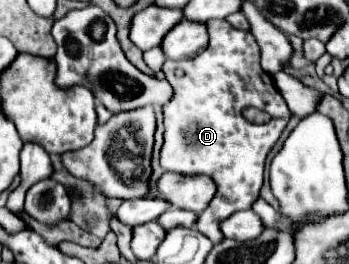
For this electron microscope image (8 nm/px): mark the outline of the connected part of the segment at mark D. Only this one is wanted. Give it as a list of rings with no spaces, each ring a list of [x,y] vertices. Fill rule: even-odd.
[[[209,19],[207,23],[209,33],[209,45],[203,53],[199,53],[193,59],[185,61],[165,61],[161,71],[165,73],[165,79],[173,87],[173,97],[169,103],[163,105],[163,123],[165,123],[165,141],[159,153],[159,163],[165,171],[173,171],[179,175],[207,175],[215,181],[217,193],[207,205],[203,213],[199,213],[197,229],[211,241],[221,241],[221,231],[217,231],[217,225],[229,217],[235,211],[251,209],[251,205],[259,197],[259,189],[263,183],[263,169],[265,159],[269,151],[275,147],[277,139],[281,137],[283,129],[287,127],[291,113],[279,95],[273,79],[269,73],[265,73],[259,65],[259,45],[255,37],[249,31],[241,31],[231,27],[225,19]],[[245,107],[257,107],[271,115],[271,123],[265,125],[253,125],[243,115],[241,109]]]

